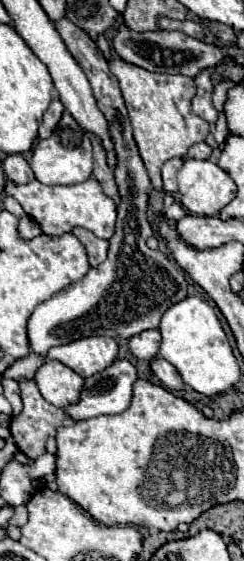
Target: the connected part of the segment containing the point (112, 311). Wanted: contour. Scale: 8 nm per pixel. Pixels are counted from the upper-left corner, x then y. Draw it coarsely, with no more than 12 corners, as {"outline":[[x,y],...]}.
{"outline":[[69,19],[53,25],[87,75],[117,157],[107,259],[37,305],[31,351],[157,329],[187,297],[145,245],[151,181],[117,77]]}

